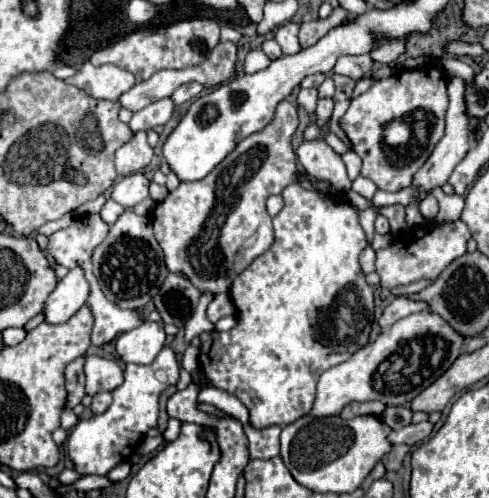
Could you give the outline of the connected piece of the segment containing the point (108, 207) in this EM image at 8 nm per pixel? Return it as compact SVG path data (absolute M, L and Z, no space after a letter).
M107 200L105 206L103 206L103 210L101 210L101 218L103 218L107 224L113 224L123 212L125 212L125 208L123 208L121 204L117 204L117 202L113 202L113 200Z

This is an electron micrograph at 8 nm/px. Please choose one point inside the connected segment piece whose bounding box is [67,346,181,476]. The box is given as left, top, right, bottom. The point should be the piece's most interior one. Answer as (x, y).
(96, 446)

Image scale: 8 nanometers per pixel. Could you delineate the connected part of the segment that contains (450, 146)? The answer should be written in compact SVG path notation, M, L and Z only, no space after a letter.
M451 78L449 80L449 110L447 110L447 126L445 126L445 136L439 140L439 144L435 146L435 150L431 152L429 160L417 170L417 174L413 176L413 188L417 190L417 200L411 202L409 206L405 206L405 222L411 222L411 228L417 226L419 222L425 224L425 218L419 212L419 200L423 200L427 194L431 194L433 188L443 186L447 182L447 178L451 176L453 168L465 158L467 150L469 150L469 142L471 142L471 126L469 126L469 116L465 114L465 102L463 102L463 90L465 84L461 78Z

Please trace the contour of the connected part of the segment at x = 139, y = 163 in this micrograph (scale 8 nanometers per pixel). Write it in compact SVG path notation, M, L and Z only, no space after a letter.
M137 132L133 140L121 146L115 154L117 174L127 176L127 174L139 172L151 162L151 158L153 158L153 148L149 146L145 132Z

